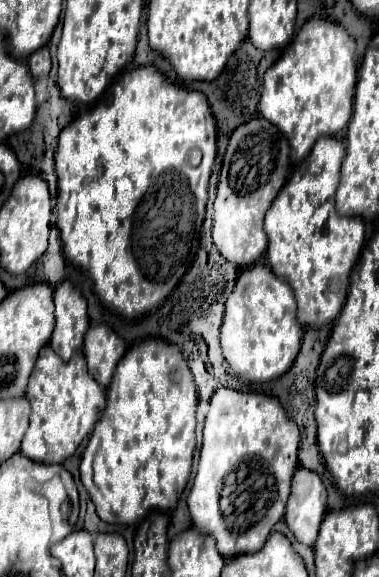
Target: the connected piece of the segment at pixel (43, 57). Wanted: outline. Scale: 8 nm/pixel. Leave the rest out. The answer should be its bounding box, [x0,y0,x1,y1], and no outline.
[28,46,50,78]

